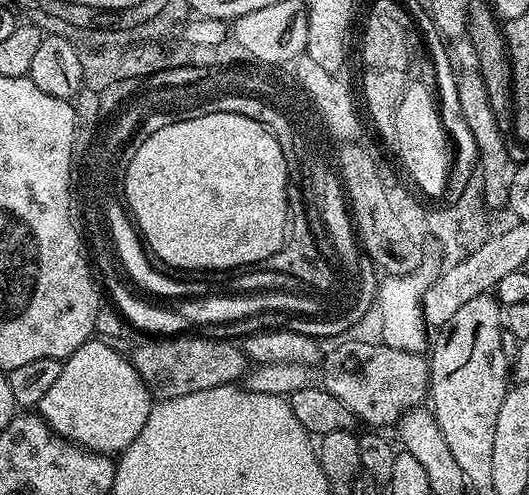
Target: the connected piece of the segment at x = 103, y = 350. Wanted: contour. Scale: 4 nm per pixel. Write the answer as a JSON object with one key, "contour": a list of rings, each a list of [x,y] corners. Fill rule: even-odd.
{"contour":[[[99,337],[88,339],[81,349],[77,349],[67,359],[62,360],[63,368],[57,382],[49,388],[49,393],[41,397],[37,411],[48,428],[58,438],[70,441],[92,453],[114,456],[127,450],[130,443],[145,429],[153,406],[153,396],[141,381],[134,362],[127,359],[115,347],[102,343]]]}

